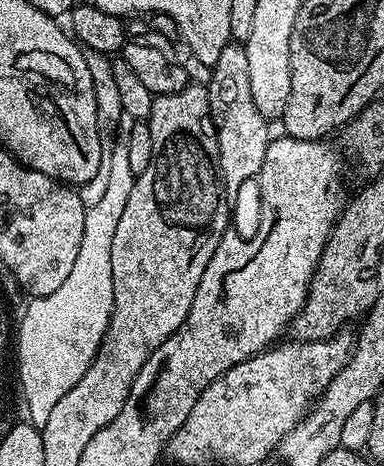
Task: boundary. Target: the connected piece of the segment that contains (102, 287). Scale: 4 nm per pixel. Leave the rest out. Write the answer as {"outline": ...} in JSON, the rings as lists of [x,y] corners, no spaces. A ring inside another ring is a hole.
{"outline":[[[122,129],[114,136],[109,148],[108,173],[104,193],[100,202],[86,208],[84,217],[84,238],[80,240],[80,253],[76,253],[76,262],[72,265],[68,278],[53,293],[40,295],[29,300],[26,312],[22,315],[22,324],[16,327],[16,347],[18,343],[18,383],[22,386],[22,399],[26,402],[29,422],[41,429],[44,421],[52,414],[52,408],[60,402],[60,397],[84,377],[86,370],[94,359],[102,339],[106,335],[106,326],[114,308],[114,290],[112,289],[112,236],[116,233],[116,225],[124,213],[124,205],[128,202],[128,193],[132,193],[135,175],[128,162],[129,130]]]}

